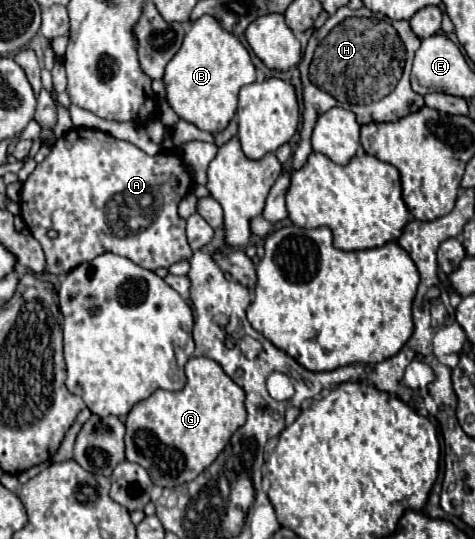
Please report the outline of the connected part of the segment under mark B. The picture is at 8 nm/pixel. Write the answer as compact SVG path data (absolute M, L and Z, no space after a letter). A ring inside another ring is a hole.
M201 16L185 34L181 50L167 64L163 82L167 100L179 118L195 124L203 132L217 134L235 118L237 94L243 86L255 82L255 66L237 36L223 30L213 16Z

